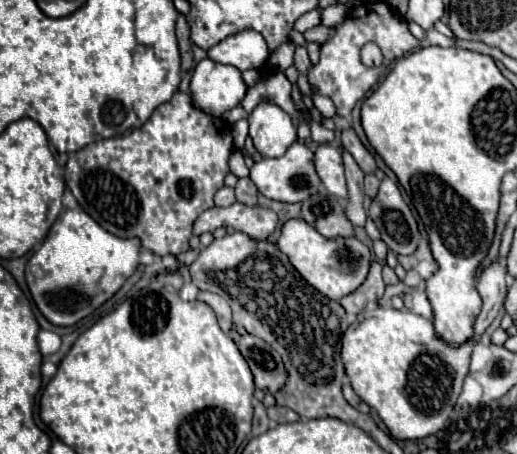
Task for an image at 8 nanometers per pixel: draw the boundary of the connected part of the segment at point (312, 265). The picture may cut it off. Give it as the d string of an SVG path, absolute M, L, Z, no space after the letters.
M302 218L288 220L282 226L278 248L288 256L300 276L312 284L312 288L336 302L360 288L370 270L370 250L358 238L324 238Z

